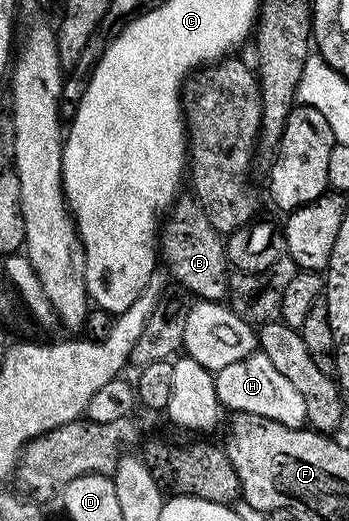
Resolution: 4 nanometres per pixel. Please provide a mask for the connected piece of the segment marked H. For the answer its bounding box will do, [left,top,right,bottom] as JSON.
[214,350,306,428]

